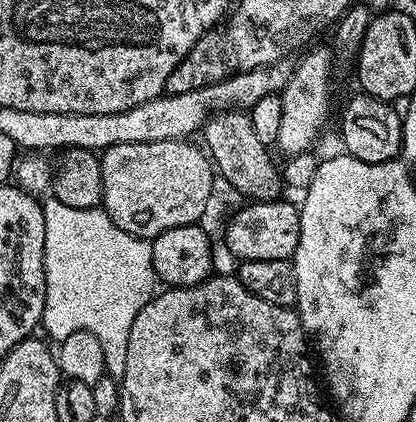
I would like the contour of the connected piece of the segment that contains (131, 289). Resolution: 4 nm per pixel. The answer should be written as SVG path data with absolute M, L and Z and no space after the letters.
M54 198L42 201L45 214L45 310L42 331L47 331L55 342L69 338L69 334L88 332L101 342L105 353L106 375L118 382L125 374L125 361L129 351L129 330L133 330L133 318L141 314L143 307L156 295L157 277L153 266L151 240L129 234L117 226L102 207L77 209L65 206Z

